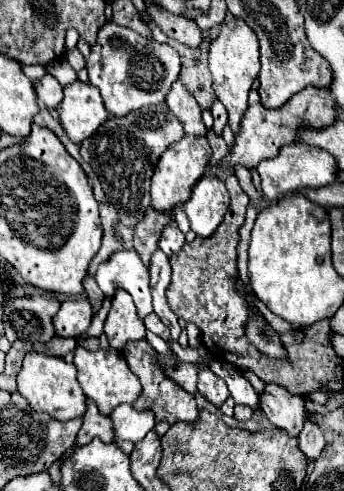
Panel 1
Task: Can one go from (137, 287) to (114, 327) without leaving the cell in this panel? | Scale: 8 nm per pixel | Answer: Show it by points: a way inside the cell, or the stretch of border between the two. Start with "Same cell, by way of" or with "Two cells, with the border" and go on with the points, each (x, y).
Two cells, with the border (112, 297), (116, 289), (128, 291), (133, 298), (140, 317), (143, 318)

